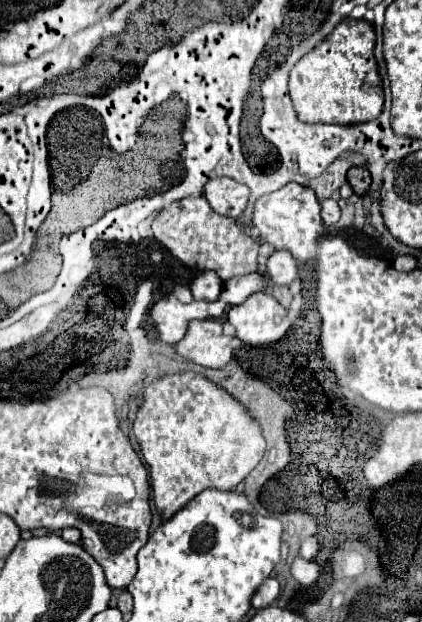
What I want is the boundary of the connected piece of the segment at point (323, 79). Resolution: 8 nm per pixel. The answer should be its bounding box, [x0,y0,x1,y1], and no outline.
[288,17,384,125]

